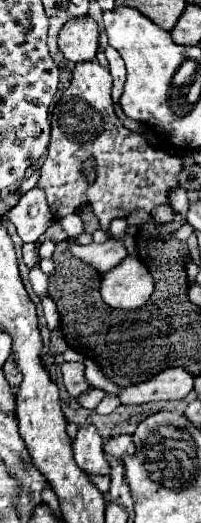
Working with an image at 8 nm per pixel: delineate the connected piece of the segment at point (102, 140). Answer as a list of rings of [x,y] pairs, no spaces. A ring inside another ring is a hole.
[[[82,61],[82,63],[76,63],[72,71],[70,87],[62,93],[60,101],[54,107],[54,115],[50,119],[52,139],[48,147],[48,157],[42,165],[42,175],[38,179],[38,185],[46,191],[48,207],[56,219],[62,219],[74,213],[80,205],[86,203],[94,209],[102,229],[108,229],[110,221],[116,217],[126,217],[136,209],[152,211],[156,205],[168,203],[168,195],[178,187],[178,173],[182,171],[182,161],[162,149],[150,147],[140,133],[126,129],[114,113],[110,89],[112,89],[112,79],[110,79],[108,67],[102,67],[98,61]],[[86,159],[96,161],[98,175],[94,183],[88,183],[86,179],[86,173],[84,173]]]

